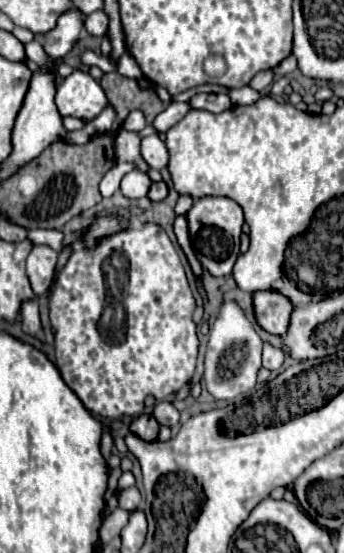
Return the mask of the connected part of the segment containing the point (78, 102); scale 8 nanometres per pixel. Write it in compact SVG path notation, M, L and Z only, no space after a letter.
M79 69L63 79L55 95L55 105L61 117L93 119L107 107L107 103L101 85L89 73Z

